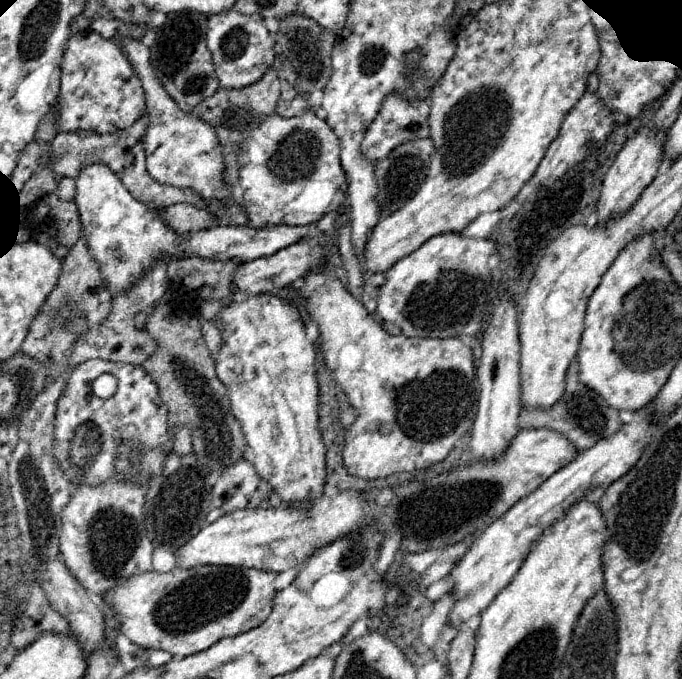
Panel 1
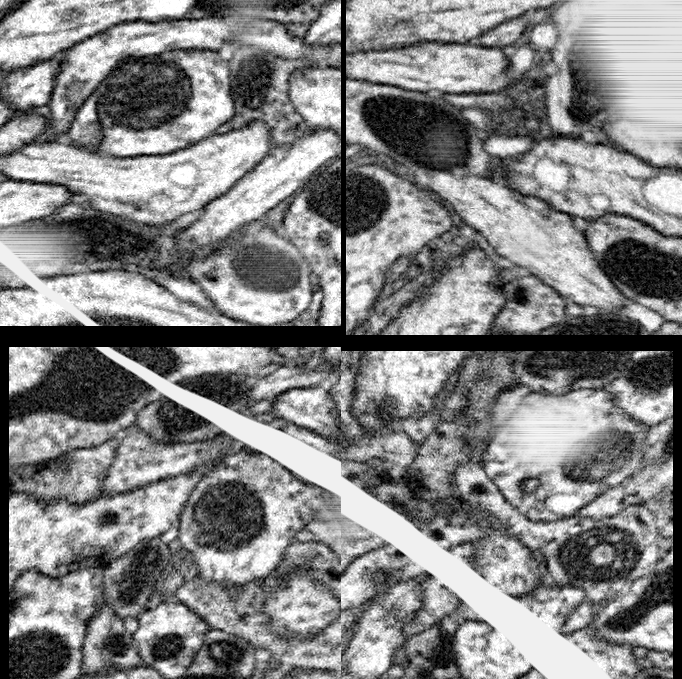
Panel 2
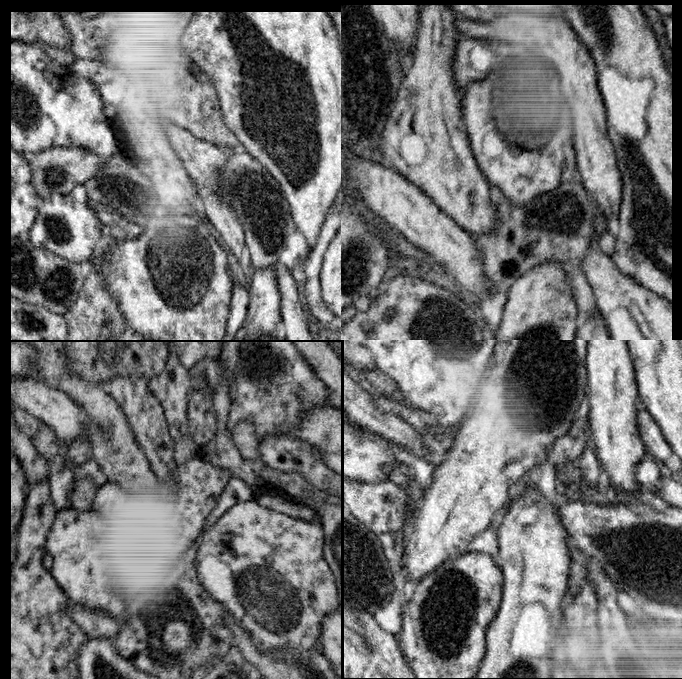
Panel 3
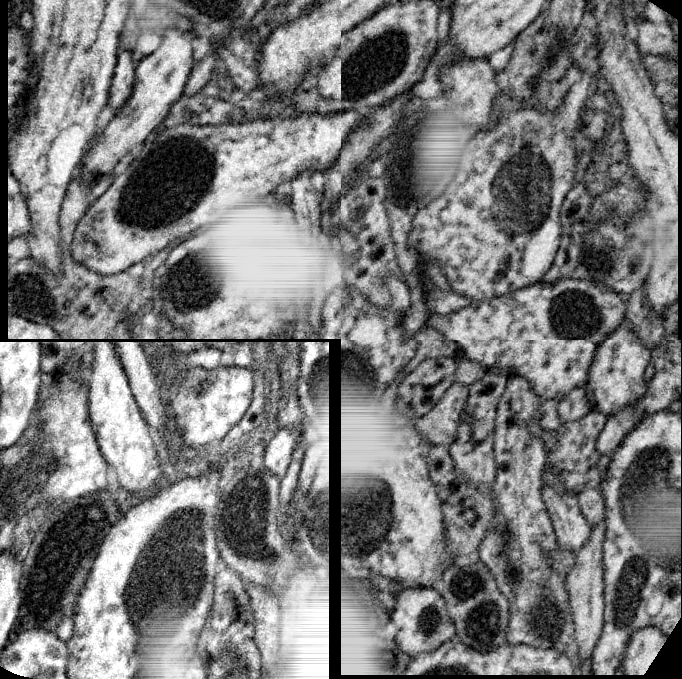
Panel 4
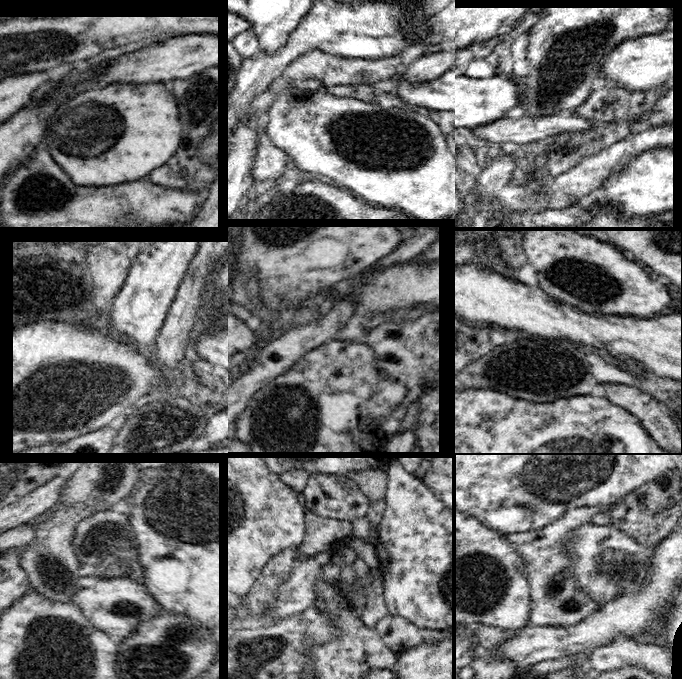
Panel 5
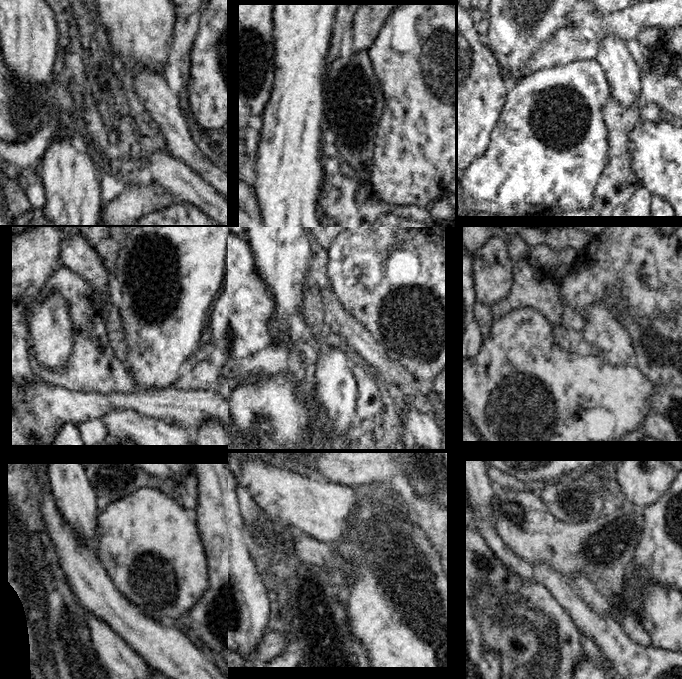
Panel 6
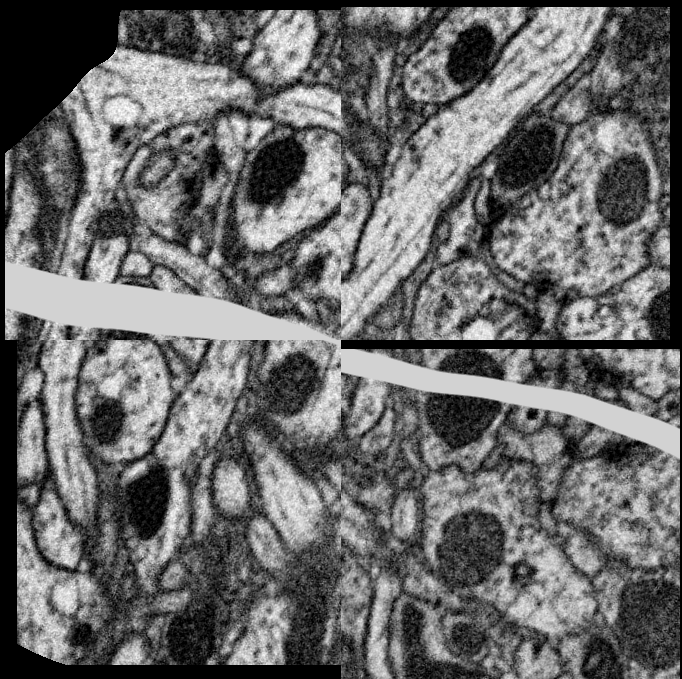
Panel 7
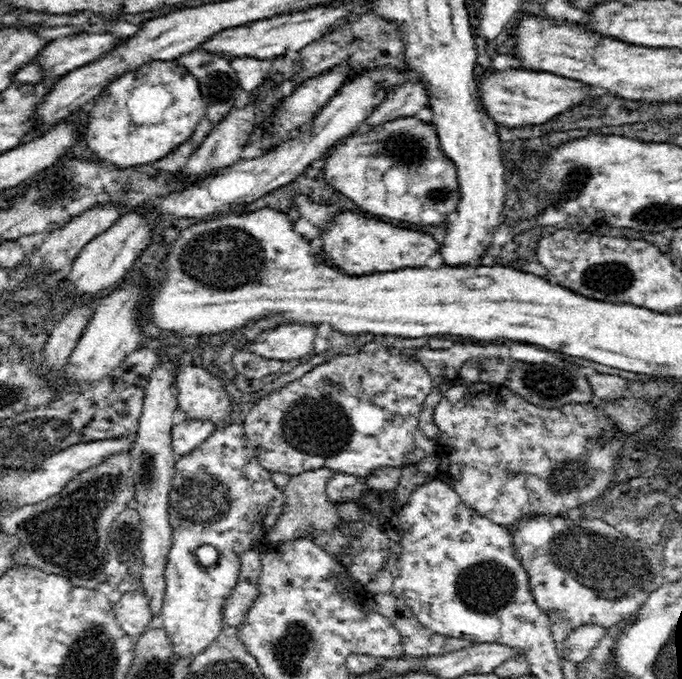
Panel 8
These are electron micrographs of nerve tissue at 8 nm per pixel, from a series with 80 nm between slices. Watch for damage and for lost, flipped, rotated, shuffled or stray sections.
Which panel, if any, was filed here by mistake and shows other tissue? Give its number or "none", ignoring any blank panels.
none

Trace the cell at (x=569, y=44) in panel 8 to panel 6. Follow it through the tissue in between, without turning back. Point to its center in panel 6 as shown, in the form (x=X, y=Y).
(x=26, y=25)

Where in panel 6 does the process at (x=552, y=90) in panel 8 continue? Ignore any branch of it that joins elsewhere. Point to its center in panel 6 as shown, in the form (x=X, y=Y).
(x=73, y=200)

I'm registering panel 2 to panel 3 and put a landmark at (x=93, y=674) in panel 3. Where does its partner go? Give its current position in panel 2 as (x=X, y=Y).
(x=612, y=634)

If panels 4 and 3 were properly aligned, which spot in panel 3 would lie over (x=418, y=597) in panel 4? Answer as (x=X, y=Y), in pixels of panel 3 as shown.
(x=81, y=241)

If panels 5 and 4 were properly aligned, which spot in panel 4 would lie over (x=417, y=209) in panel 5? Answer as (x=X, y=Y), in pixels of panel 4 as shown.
(x=248, y=190)

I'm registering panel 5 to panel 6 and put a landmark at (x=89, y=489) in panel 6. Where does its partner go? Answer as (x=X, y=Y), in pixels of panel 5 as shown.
(x=194, y=71)

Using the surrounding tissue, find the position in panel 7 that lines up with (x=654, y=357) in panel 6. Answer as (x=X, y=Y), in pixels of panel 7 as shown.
(x=609, y=582)

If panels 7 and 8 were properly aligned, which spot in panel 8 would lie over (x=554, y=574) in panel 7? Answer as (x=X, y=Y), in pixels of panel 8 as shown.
(x=218, y=584)

